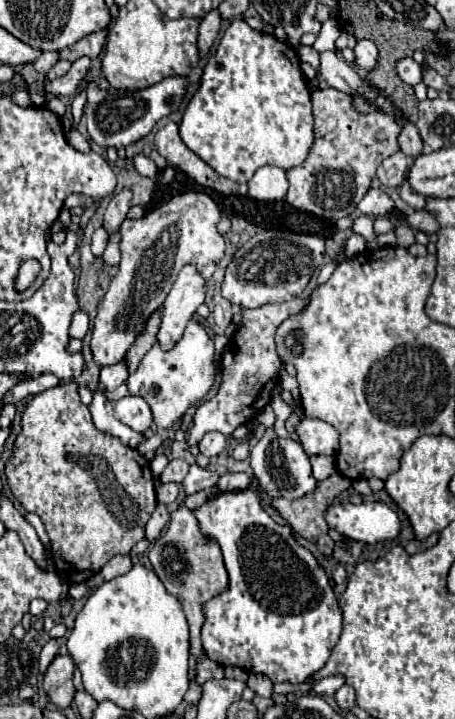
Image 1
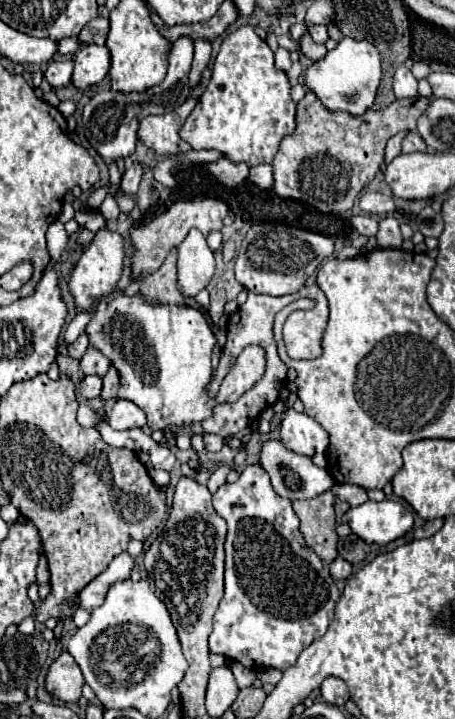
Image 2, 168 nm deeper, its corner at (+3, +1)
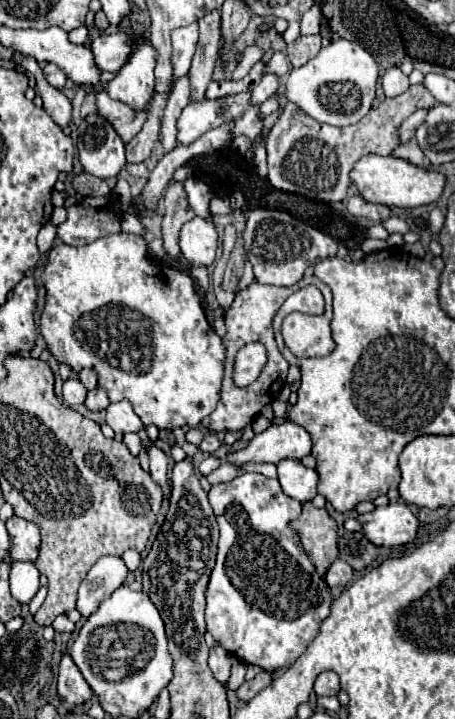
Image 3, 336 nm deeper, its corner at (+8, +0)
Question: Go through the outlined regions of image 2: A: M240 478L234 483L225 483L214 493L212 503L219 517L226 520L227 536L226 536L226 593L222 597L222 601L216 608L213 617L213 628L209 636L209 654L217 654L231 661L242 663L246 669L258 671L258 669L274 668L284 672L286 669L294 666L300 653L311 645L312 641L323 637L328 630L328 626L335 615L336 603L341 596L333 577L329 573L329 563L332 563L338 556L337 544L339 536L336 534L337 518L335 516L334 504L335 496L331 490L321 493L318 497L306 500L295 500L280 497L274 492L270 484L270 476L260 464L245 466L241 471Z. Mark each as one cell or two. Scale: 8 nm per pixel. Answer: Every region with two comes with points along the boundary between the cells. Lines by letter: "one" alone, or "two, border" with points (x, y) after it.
A: two, border (293, 502), (291, 506), (297, 516), (298, 528), (305, 543), (327, 565)

